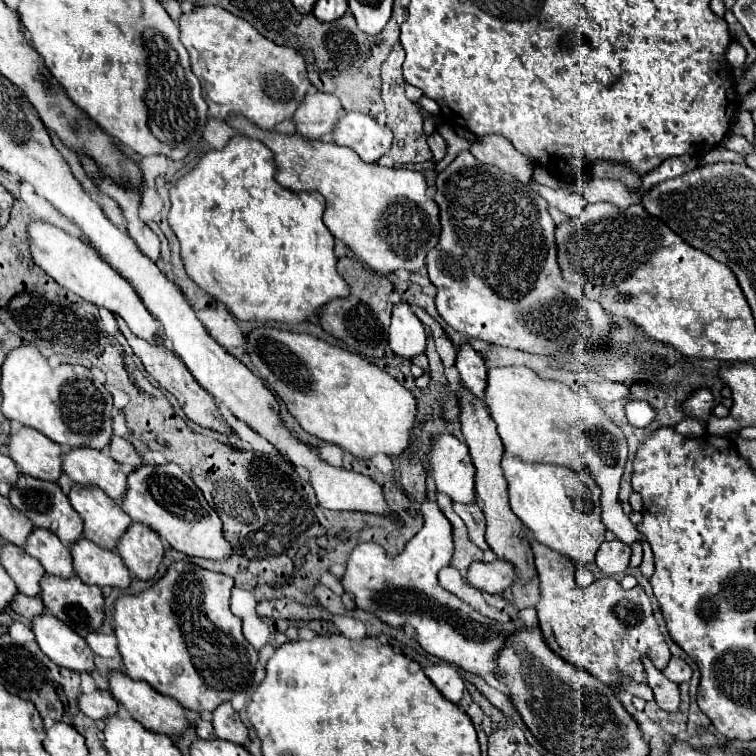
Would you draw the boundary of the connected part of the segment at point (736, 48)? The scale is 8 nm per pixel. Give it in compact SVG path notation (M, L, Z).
M731 42L729 52L727 52L725 56L727 56L727 60L729 60L731 66L742 68L743 62L747 56L747 51L739 42Z

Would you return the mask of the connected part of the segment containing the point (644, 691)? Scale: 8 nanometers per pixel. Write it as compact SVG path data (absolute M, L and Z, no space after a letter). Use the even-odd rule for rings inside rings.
M625 684L623 690L631 692L633 696L639 696L639 698L643 698L643 700L647 700L647 702L653 700L653 692L651 692L651 688L649 688L647 684Z

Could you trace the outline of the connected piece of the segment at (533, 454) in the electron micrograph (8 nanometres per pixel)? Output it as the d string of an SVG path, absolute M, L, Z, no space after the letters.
M527 366L489 368L487 372L485 404L497 424L505 452L529 462L551 462L571 466L575 470L589 470L603 490L603 524L625 544L633 544L643 534L623 514L617 500L619 480L627 462L627 442L621 430L605 416L597 402L587 394L587 410L583 392L571 390L557 380L543 380Z

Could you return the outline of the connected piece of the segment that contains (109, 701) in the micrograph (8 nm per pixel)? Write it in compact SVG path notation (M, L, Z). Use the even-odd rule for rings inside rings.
M93 690L91 694L79 694L79 710L93 718L93 720L103 720L111 714L117 714L117 700L107 692L107 690Z

